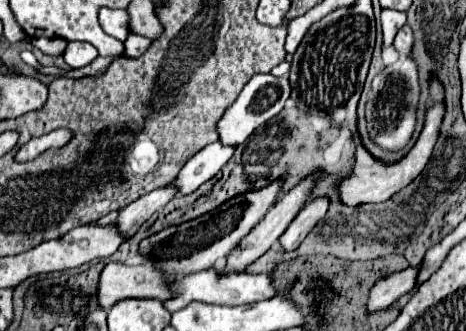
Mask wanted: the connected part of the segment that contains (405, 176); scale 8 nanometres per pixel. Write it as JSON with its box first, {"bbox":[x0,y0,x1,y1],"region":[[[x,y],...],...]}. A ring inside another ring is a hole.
{"bbox":[336,79,444,207],"region":[[[438,79],[430,81],[430,93],[432,93],[432,99],[436,101],[434,107],[428,107],[426,111],[426,123],[424,123],[424,129],[416,141],[416,145],[410,149],[410,153],[394,163],[394,165],[384,165],[380,161],[376,161],[374,157],[370,157],[364,149],[356,149],[354,151],[354,165],[352,165],[352,173],[348,177],[342,177],[336,187],[338,187],[338,195],[340,195],[340,203],[342,205],[348,205],[348,207],[358,207],[358,205],[364,205],[364,203],[382,203],[382,201],[388,201],[394,193],[398,193],[400,189],[404,189],[406,185],[410,185],[414,181],[416,175],[422,173],[422,169],[426,167],[426,163],[430,161],[430,155],[432,155],[432,149],[434,149],[434,143],[438,139],[438,129],[440,129],[440,123],[442,123],[442,115],[444,115],[444,87]]]}

